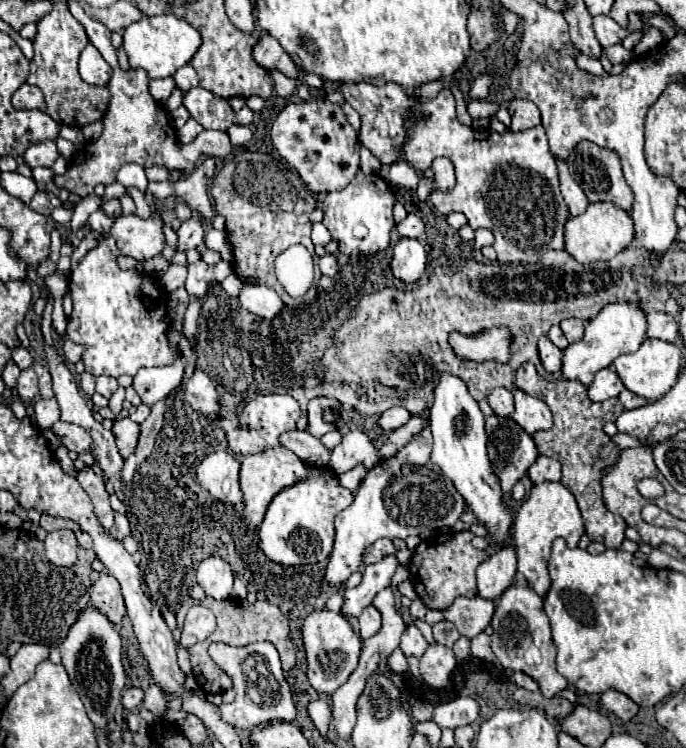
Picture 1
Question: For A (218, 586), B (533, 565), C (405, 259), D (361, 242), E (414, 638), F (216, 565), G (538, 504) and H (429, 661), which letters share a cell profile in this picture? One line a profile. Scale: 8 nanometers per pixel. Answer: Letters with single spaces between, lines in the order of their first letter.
A F
B G
C
D
E
H

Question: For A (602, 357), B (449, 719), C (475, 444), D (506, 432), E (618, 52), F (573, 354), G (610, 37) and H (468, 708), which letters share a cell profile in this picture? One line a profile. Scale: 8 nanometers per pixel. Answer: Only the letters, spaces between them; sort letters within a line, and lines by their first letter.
A F
B H
C
D
E
G

